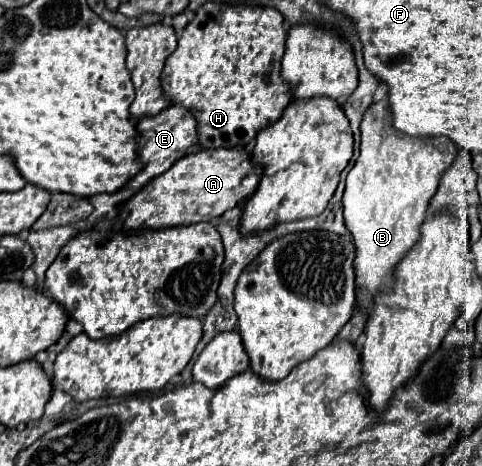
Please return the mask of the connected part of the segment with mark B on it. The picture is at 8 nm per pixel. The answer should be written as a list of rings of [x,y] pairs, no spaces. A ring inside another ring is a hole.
[[[387,95],[381,101],[371,103],[365,111],[361,121],[361,153],[353,169],[347,173],[343,193],[345,223],[357,247],[357,287],[365,287],[371,295],[377,295],[381,289],[391,285],[389,281],[393,281],[397,259],[401,259],[417,243],[419,227],[427,217],[427,205],[439,187],[441,175],[459,151],[447,137],[443,137],[443,153],[431,145],[423,145],[419,139],[407,141],[407,137],[399,133],[391,121]],[[429,149],[433,149],[433,167],[425,167],[429,165],[425,159],[431,159]]]

